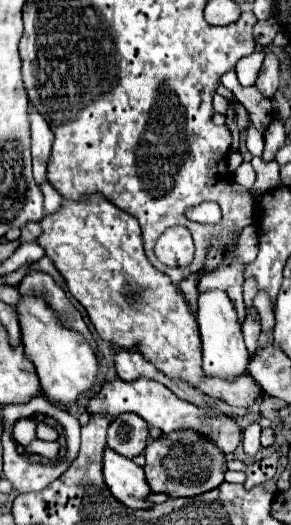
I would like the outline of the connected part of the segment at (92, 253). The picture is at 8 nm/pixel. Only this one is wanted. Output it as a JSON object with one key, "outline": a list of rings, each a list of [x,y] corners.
{"outline":[[[95,194],[83,202],[65,200],[59,212],[45,216],[39,224],[43,234],[37,242],[55,262],[71,296],[87,310],[103,340],[121,348],[131,348],[139,342],[143,356],[167,376],[187,380],[203,394],[235,408],[247,410],[265,394],[249,372],[235,380],[213,378],[203,372],[197,316],[171,278],[147,260],[141,228],[133,216]]]}

